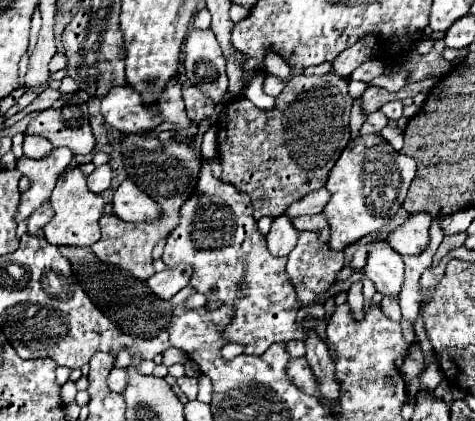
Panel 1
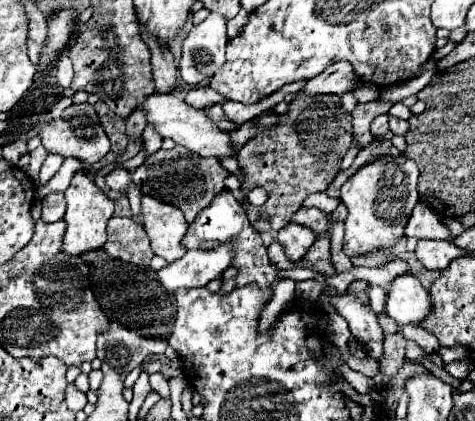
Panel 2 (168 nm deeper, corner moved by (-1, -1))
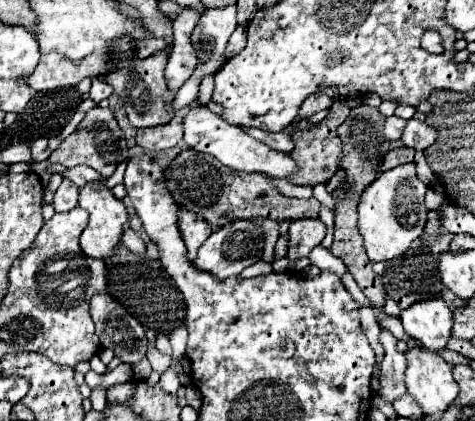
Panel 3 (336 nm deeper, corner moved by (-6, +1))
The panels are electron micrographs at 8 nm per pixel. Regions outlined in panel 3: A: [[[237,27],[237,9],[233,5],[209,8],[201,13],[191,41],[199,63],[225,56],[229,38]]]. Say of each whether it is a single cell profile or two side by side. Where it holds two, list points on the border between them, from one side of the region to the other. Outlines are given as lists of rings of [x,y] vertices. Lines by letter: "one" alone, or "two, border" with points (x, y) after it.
A: one

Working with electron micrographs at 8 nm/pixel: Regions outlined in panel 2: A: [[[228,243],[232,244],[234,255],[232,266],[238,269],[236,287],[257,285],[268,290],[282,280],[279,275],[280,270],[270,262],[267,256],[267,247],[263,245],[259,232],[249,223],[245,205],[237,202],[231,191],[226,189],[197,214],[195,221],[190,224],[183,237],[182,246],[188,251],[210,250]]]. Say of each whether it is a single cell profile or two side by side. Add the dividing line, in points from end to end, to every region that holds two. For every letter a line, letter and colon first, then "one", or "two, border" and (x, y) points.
A: one

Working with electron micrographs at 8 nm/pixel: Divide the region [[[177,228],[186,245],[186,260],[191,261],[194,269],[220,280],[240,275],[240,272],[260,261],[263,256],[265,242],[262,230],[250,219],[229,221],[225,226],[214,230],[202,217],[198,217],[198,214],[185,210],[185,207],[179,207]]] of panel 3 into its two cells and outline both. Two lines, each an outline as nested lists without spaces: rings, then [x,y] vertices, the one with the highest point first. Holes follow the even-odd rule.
[[[185,207],[178,209],[177,228],[184,245],[186,245],[185,257],[188,261],[194,260],[199,247],[202,246],[203,242],[206,242],[214,231],[202,217],[198,217],[198,214],[194,214],[190,210],[185,210]]]
[[[250,219],[229,221],[220,229],[215,229],[210,237],[199,247],[194,260],[191,260],[194,269],[201,273],[211,274],[211,277],[223,278],[240,275],[245,268],[260,261],[263,256],[264,237],[259,226],[254,225]]]

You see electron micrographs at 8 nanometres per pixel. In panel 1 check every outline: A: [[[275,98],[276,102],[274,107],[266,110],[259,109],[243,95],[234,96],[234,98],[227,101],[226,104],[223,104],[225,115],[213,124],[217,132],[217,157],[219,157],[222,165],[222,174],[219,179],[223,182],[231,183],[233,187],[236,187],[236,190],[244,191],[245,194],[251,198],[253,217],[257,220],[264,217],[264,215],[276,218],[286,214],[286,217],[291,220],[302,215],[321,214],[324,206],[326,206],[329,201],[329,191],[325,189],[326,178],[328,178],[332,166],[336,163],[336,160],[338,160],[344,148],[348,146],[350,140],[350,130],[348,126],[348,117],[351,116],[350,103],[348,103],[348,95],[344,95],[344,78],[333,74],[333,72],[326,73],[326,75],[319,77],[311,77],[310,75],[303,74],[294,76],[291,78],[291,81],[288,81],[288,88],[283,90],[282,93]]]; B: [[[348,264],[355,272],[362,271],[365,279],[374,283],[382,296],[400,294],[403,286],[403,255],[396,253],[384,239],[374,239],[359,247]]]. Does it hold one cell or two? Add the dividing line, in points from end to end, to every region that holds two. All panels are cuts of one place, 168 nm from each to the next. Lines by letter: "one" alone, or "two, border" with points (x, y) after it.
A: two, border (324, 188), (320, 187), (316, 190), (311, 190), (298, 198), (285, 210), (285, 213)
B: two, border (367, 244), (367, 258), (361, 270)

